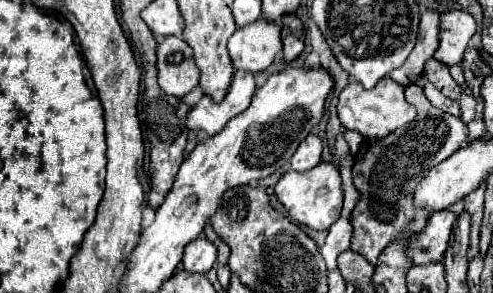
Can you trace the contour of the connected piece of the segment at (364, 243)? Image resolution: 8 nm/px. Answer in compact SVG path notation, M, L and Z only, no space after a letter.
M407 86L405 98L417 108L417 120L385 138L363 140L353 164L353 184L361 192L361 198L353 210L355 232L351 238L351 250L361 254L373 266L376 266L381 250L401 232L421 232L423 226L427 226L431 212L415 210L411 204L411 194L415 186L425 178L427 170L435 168L439 162L467 144L469 134L467 126L459 118L443 114L443 110L431 106L421 86Z

